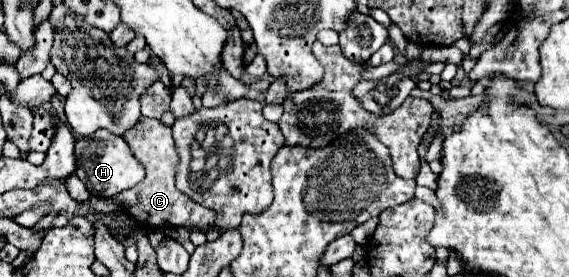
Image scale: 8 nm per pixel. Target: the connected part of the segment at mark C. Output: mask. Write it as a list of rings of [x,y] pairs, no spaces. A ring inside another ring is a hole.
[[[141,118],[133,128],[129,128],[123,134],[123,138],[129,144],[133,156],[143,164],[145,178],[137,186],[123,190],[123,192],[111,196],[109,200],[115,202],[123,214],[131,216],[137,222],[141,232],[155,232],[155,230],[161,230],[167,226],[177,226],[177,228],[181,226],[191,232],[205,232],[209,226],[215,224],[215,218],[217,218],[215,210],[197,204],[195,200],[187,198],[187,194],[183,194],[175,186],[179,154],[177,154],[177,146],[175,146],[171,128],[167,124],[163,124],[157,118]]]

